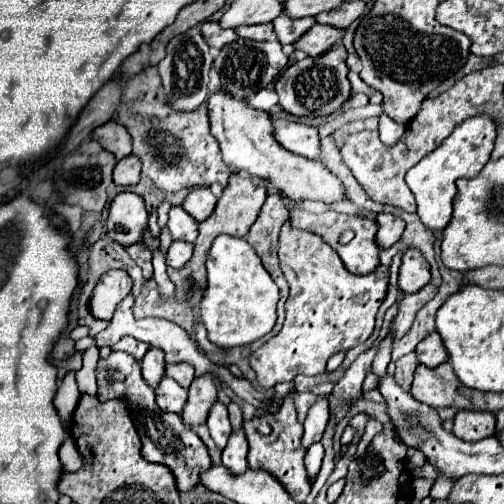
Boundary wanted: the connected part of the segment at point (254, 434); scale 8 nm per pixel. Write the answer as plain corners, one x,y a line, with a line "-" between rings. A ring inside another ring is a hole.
289,397
283,403
285,405
281,405
279,413
259,415
259,417
253,417
251,421
243,423
247,441
249,441
249,467
271,473
277,481
281,481
281,485
287,489
287,493
295,501
305,503
305,499
311,491
311,485
309,485
309,477
305,471
305,447
301,445
301,437
303,437
301,423
297,421
297,411
293,409
293,403
289,401

